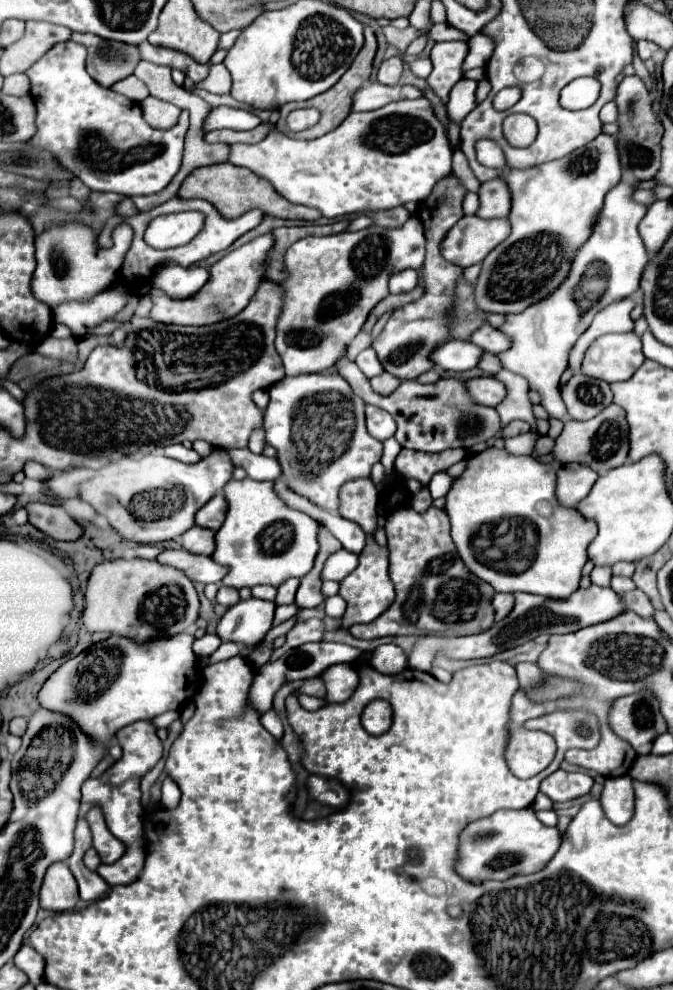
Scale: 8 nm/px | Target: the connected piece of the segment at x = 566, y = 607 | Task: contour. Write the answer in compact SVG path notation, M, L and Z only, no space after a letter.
M590 585L588 589L578 589L568 599L556 599L556 601L548 599L548 597L540 597L540 595L530 595L530 593L514 593L514 597L516 597L516 605L514 605L512 613L504 621L498 621L492 629L488 629L484 633L468 635L468 637L420 637L410 655L412 667L418 671L428 671L432 667L432 659L434 659L436 651L444 651L452 659L492 657L496 653L518 647L534 637L538 637L538 631L544 631L550 635L552 633L572 633L572 631L614 619L616 615L626 611L622 599L610 587L600 587L600 585Z

